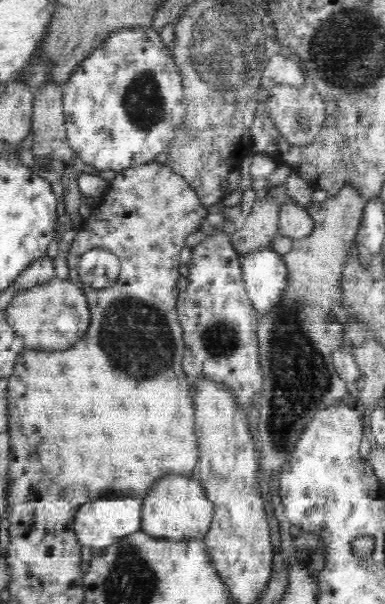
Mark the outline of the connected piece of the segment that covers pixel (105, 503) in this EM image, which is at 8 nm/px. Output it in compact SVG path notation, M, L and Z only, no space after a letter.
M124 495L114 498L100 496L78 508L73 518L73 532L81 546L90 546L97 553L114 544L119 538L138 532L141 529L142 514L142 498Z

